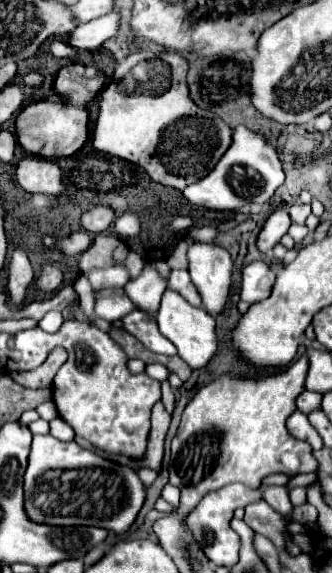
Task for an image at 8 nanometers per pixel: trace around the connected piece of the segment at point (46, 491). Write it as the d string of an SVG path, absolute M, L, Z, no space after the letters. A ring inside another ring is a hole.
M33 435L29 467L25 471L25 511L33 521L47 525L95 525L109 531L113 529L115 533L125 533L135 521L143 501L145 489L137 473L129 467L111 463L97 453L79 447L75 441L63 443L51 435Z

